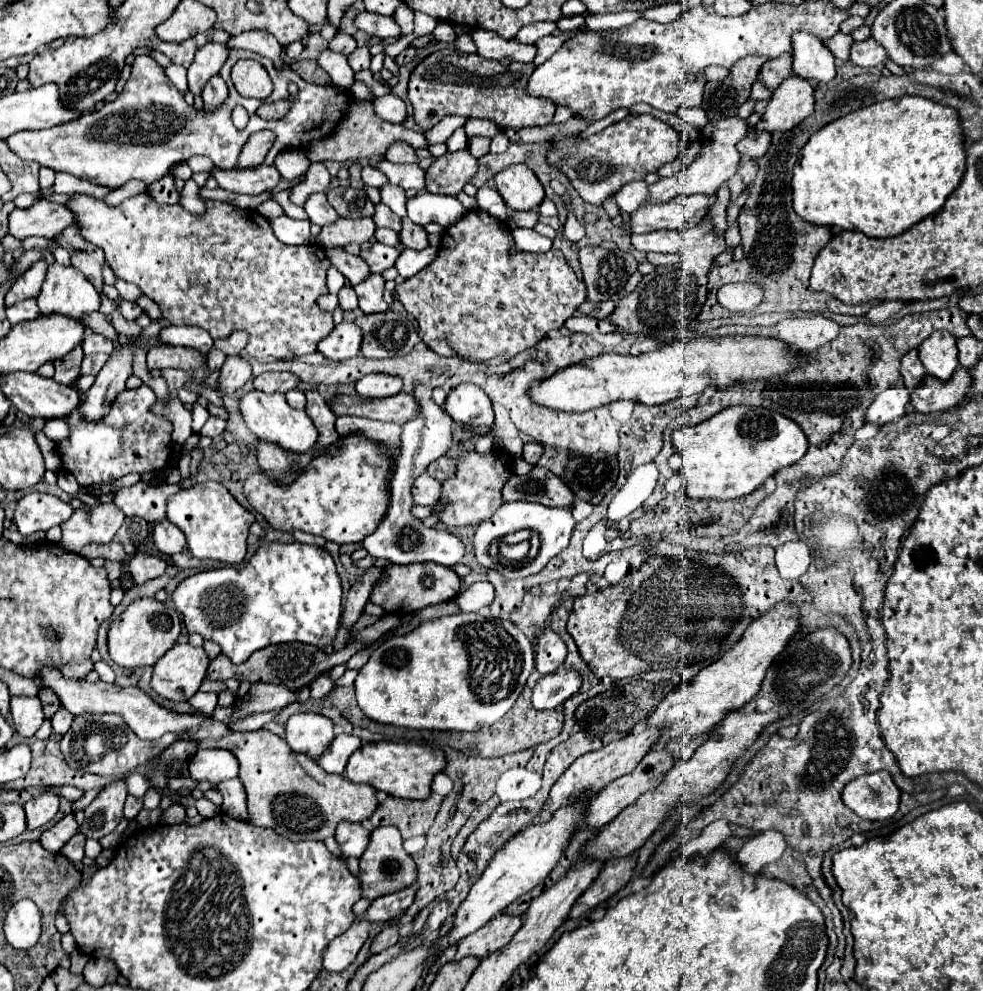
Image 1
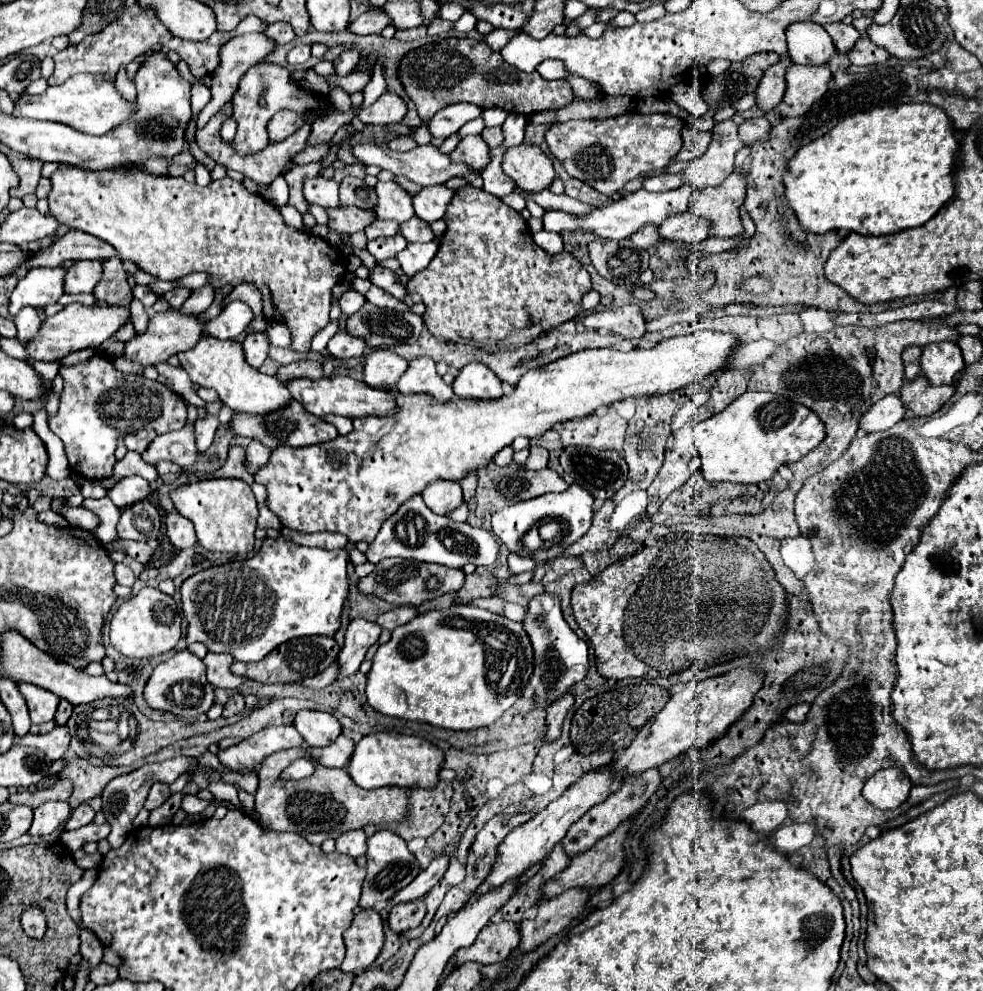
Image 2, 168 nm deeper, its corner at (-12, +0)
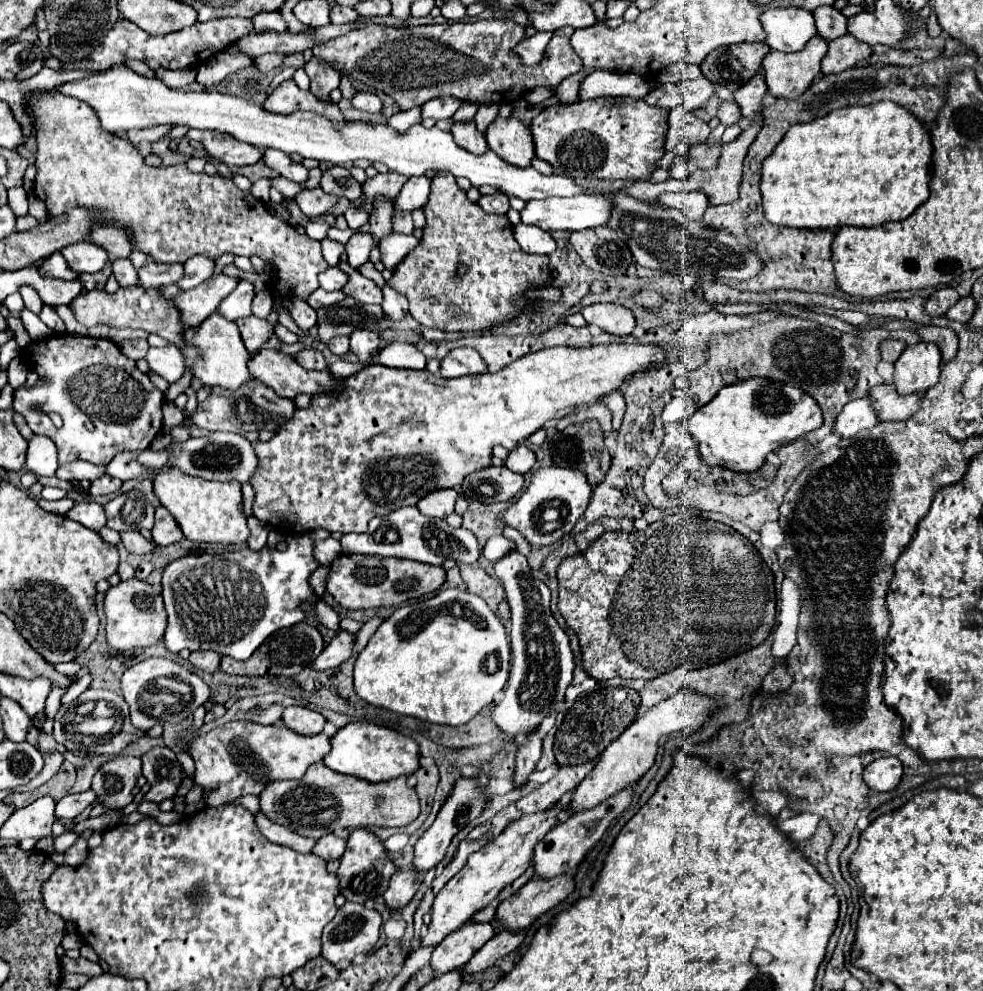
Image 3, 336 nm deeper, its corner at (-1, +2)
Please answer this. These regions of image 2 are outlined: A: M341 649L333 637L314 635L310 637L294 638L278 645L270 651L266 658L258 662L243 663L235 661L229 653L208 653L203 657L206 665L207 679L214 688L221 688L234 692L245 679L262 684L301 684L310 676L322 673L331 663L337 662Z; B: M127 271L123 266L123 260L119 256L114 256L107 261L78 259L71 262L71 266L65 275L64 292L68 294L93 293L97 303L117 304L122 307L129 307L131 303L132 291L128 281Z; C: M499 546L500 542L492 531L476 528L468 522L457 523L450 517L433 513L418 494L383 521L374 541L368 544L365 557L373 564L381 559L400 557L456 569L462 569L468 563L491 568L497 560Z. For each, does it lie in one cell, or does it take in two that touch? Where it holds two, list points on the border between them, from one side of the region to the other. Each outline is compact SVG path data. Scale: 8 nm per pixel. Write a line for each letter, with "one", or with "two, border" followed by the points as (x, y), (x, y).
A: two, border (235, 661), (229, 666), (229, 669), (234, 674), (245, 678)
B: two, border (103, 262), (101, 279), (93, 287), (93, 292)
C: one

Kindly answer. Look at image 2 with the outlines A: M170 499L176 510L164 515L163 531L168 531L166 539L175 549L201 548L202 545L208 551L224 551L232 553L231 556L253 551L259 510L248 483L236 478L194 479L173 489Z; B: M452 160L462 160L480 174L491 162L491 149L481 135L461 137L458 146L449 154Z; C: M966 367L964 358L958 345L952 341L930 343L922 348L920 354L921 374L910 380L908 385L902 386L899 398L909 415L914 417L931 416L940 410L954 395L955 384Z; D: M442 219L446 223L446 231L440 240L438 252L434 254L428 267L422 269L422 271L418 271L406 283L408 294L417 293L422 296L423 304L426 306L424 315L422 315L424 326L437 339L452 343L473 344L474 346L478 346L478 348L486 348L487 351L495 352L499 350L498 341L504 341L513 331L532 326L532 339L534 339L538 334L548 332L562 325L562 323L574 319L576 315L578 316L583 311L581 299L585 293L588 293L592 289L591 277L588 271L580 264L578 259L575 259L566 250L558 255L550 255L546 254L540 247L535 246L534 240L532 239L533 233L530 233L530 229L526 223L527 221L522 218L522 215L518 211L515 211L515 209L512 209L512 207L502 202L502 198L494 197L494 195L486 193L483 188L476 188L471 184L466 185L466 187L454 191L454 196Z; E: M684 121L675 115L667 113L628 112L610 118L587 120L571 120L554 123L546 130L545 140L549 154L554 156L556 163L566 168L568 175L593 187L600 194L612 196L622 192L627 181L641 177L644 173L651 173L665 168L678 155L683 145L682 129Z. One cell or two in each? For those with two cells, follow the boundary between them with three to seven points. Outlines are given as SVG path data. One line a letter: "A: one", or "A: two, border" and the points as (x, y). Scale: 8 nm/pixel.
A: two, border (176, 510), (193, 525), (198, 546)
B: one
C: two, border (922, 374), (929, 386), (954, 385)
D: one
E: one

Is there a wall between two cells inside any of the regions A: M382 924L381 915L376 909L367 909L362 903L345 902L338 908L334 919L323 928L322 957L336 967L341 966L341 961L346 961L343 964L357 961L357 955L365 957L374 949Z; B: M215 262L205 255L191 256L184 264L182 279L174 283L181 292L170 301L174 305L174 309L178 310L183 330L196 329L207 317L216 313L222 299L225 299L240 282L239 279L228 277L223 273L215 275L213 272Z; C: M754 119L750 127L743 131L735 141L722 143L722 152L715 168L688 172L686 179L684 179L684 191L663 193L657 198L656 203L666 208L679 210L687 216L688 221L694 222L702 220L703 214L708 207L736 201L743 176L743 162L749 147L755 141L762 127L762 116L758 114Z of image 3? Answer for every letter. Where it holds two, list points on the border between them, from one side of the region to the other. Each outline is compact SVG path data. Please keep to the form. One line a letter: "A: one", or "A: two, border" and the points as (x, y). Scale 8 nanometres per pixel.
A: one
B: two, border (214, 274), (197, 286), (181, 291)
C: two, border (684, 190), (700, 190), (706, 196), (710, 205)

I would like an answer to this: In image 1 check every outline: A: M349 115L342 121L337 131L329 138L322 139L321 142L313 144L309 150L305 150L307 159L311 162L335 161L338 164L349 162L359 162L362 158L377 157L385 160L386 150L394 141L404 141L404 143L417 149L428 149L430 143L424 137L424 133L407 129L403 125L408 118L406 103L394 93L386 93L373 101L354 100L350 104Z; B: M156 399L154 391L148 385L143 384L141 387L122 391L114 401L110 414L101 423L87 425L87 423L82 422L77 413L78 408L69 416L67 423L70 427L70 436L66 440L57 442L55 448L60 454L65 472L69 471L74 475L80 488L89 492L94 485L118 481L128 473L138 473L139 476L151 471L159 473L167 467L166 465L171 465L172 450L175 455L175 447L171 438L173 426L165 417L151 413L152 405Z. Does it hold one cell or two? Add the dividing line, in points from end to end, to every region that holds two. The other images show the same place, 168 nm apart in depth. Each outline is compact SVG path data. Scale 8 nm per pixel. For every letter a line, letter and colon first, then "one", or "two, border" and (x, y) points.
A: two, border (371, 102), (373, 110), (382, 119), (402, 124)
B: one

